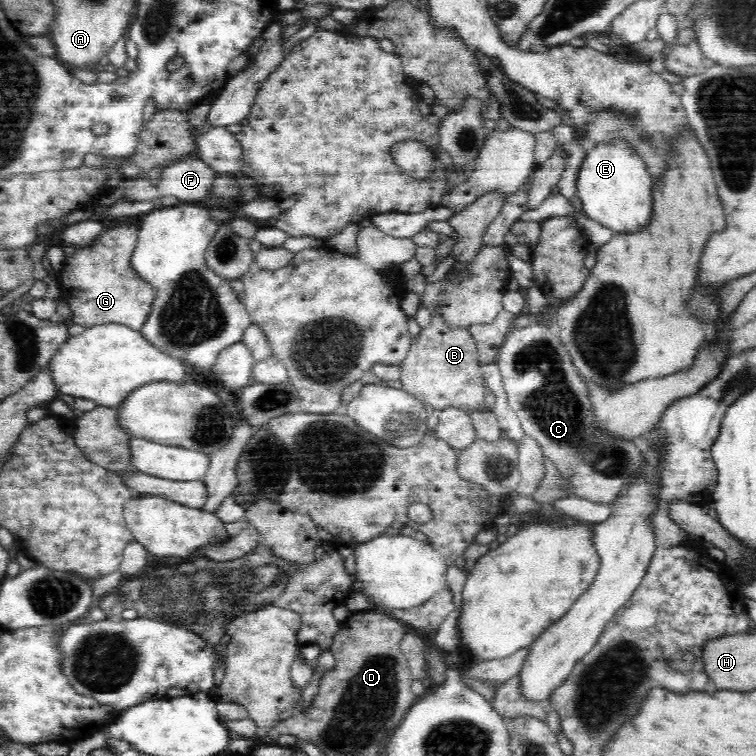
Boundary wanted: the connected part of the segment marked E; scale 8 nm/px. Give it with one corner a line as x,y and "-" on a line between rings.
626,139
596,142
583,160
576,184
585,214
614,232
631,233
643,229
651,219
654,178

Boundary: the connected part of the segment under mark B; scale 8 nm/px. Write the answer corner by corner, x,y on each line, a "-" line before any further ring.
439,312
431,313
429,326
420,330
417,342
411,343
408,357
398,366
401,390
430,405
436,413
448,406
469,413
486,409
486,382
481,374
476,342
468,328
448,326

